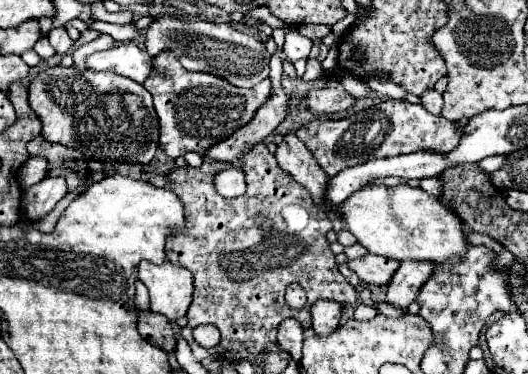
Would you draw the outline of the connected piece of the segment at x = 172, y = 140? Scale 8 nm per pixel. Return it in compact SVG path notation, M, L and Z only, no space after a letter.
M169 52L157 56L155 62L157 66L165 66L165 70L169 70L169 78L165 80L153 74L153 78L149 78L143 86L153 94L155 112L159 118L159 146L169 158L177 158L187 152L205 154L211 146L223 142L225 136L245 126L271 94L269 78L247 90L229 86L229 82L211 74L189 72Z

